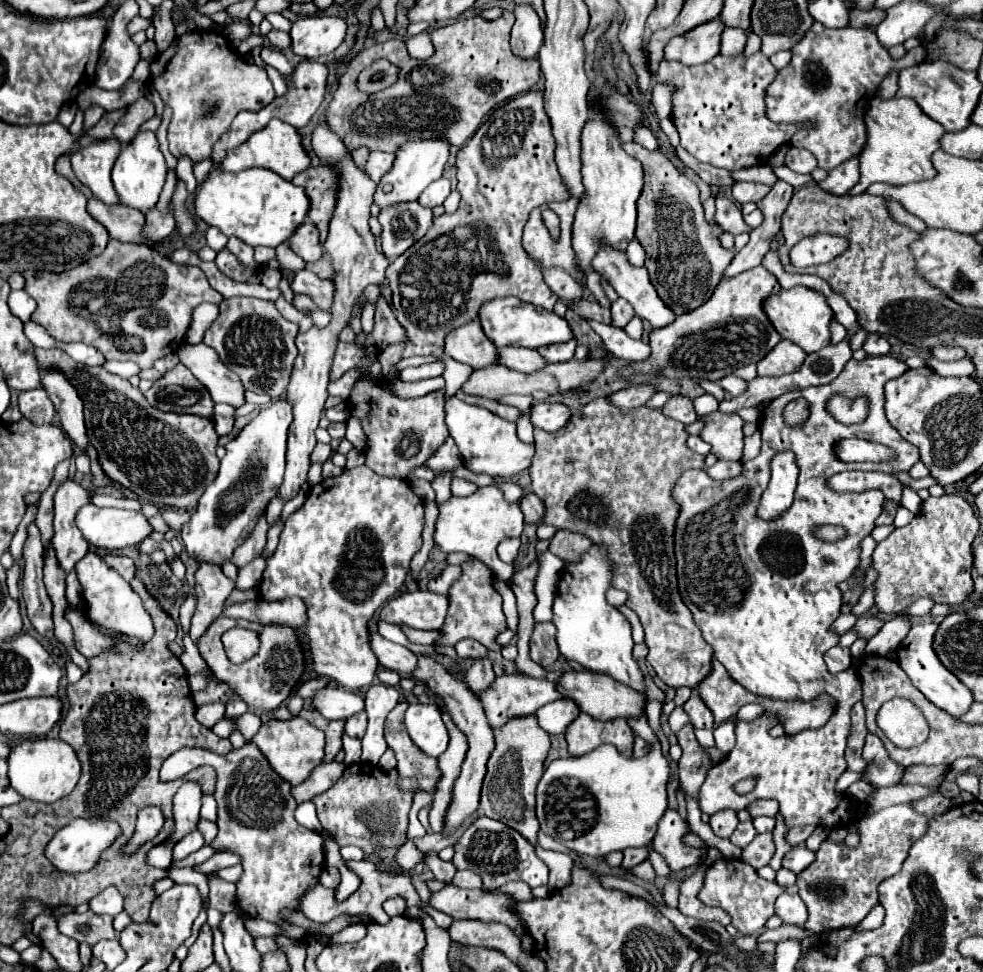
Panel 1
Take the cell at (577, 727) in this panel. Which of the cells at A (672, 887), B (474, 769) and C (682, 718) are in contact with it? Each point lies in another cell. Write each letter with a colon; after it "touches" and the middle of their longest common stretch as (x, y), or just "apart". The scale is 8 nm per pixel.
A: apart
B: apart
C: apart

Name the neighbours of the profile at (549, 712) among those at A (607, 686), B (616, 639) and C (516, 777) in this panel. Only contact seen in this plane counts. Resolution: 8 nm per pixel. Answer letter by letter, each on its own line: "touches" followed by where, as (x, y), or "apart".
A: touches (572, 701)
B: apart
C: touches (541, 727)

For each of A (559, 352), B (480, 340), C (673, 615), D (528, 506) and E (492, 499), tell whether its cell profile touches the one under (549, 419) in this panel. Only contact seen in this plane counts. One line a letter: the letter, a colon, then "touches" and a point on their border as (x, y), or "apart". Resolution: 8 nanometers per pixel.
A: apart
B: apart
C: touches (553, 431)
D: apart
E: apart

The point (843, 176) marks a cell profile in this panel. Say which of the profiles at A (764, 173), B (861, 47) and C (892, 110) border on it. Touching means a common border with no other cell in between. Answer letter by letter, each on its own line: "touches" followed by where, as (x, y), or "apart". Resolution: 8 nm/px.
A: apart
B: touches (843, 163)
C: touches (859, 175)

